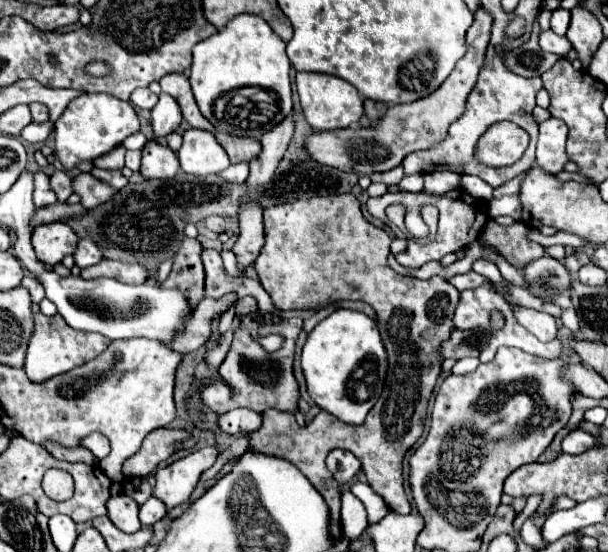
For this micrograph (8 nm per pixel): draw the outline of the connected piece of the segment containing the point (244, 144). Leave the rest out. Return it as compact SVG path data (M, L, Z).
M213 129L213 135L221 143L221 147L227 151L231 163L251 161L261 153L261 143L253 137L239 137L239 135L223 133L219 129Z

